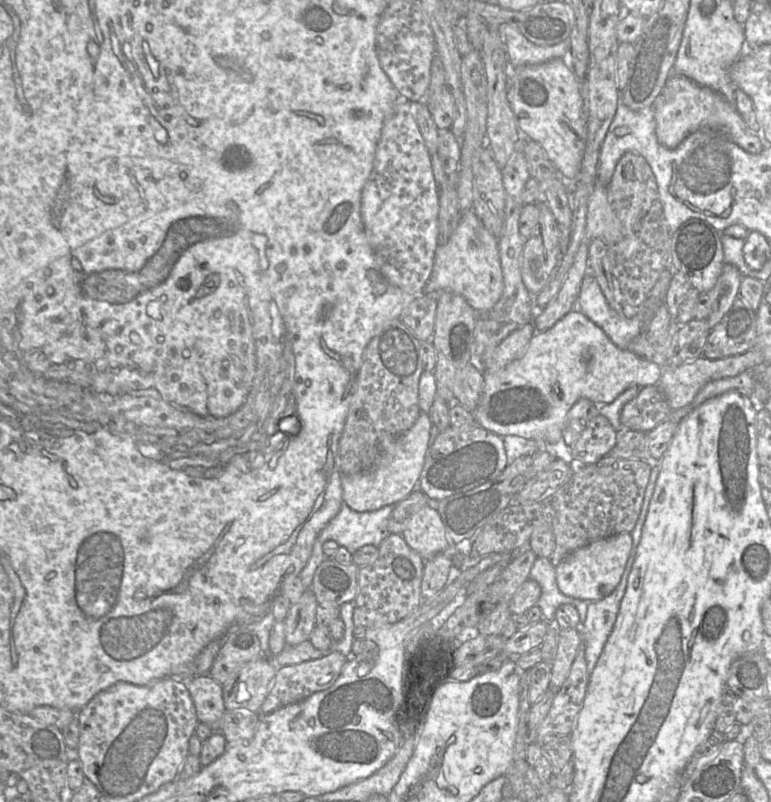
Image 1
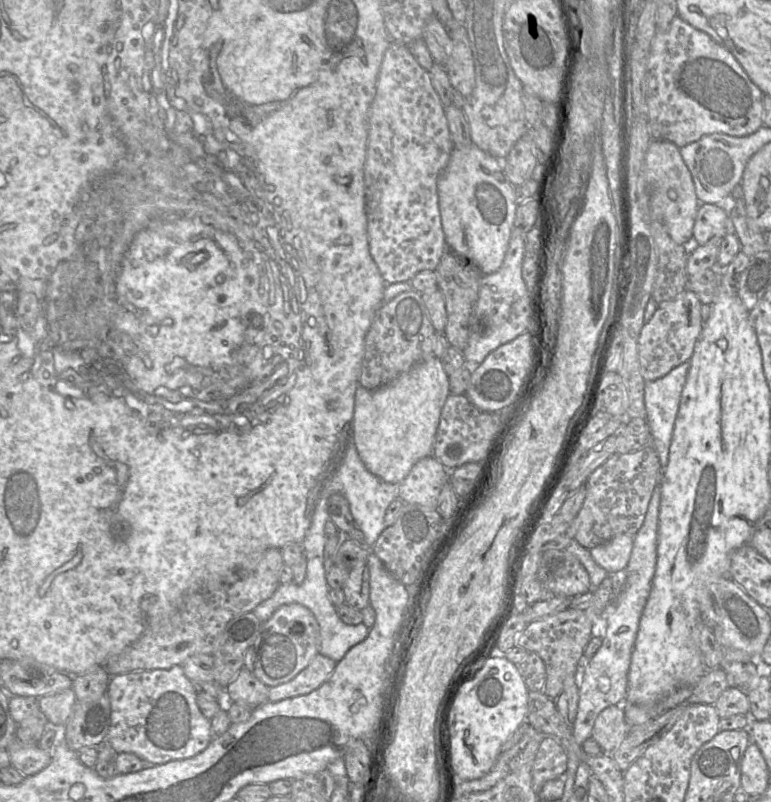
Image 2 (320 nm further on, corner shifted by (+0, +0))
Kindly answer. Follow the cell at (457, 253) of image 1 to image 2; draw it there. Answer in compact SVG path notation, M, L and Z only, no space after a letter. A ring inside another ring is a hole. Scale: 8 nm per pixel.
M474 144L454 147L437 180L438 206L447 248L472 263L482 275L492 274L502 265L517 209L515 187L505 175L504 159L496 158Z

